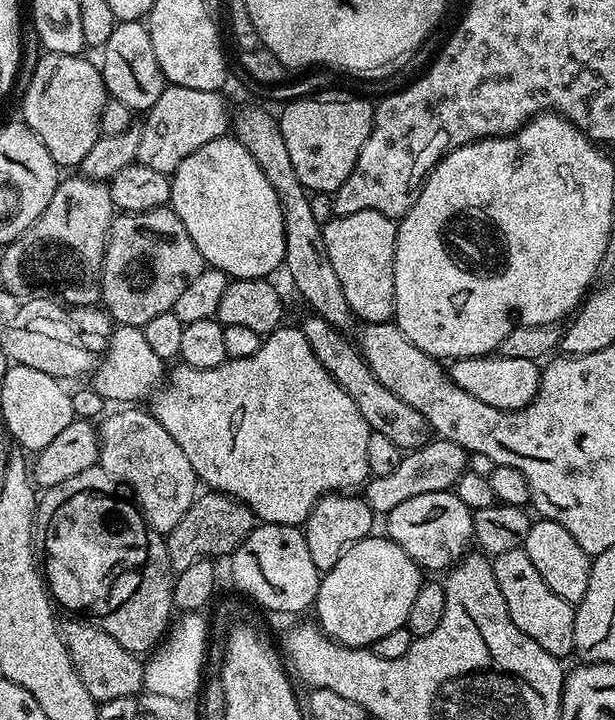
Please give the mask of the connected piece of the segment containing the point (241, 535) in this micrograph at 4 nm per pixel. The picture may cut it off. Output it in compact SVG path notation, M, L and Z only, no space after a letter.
M211 490L197 495L196 501L186 510L182 522L174 526L174 530L166 533L166 543L168 545L168 561L173 573L178 574L194 562L217 558L216 556L231 557L238 545L252 533L258 521L254 513L245 504L241 504L232 496L225 492L214 492Z

